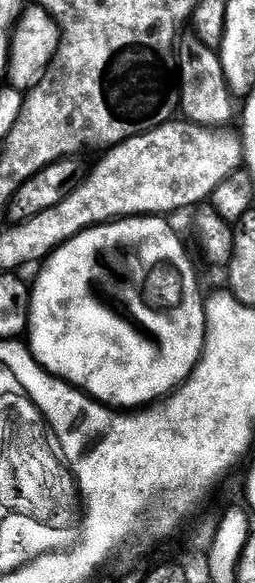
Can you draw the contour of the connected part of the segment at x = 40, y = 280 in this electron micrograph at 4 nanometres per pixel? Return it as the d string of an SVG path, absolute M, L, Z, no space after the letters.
M158 215L148 217L127 217L115 219L104 225L94 225L80 235L64 242L56 252L41 262L37 270L38 278L32 281L30 291L30 324L28 326L28 348L38 364L54 376L62 378L69 385L81 389L88 397L101 401L107 407L117 407L122 411L134 411L149 406L170 396L197 367L202 357L202 348L206 345L206 303L204 292L198 286L198 273L186 254L180 238L174 234L169 220Z

